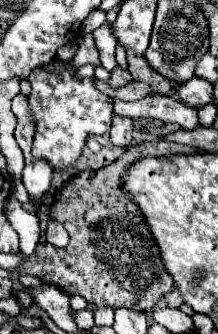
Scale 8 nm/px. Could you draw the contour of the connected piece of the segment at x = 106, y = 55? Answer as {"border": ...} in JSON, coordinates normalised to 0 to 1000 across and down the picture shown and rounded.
{"border":[[[477,75],[477,81],[440,87],[422,105],[431,105],[440,141],[450,141],[450,153],[459,153],[468,201],[514,219],[541,189],[532,189],[532,171],[523,171],[523,153],[532,153],[532,111],[505,99],[505,75]]]}

